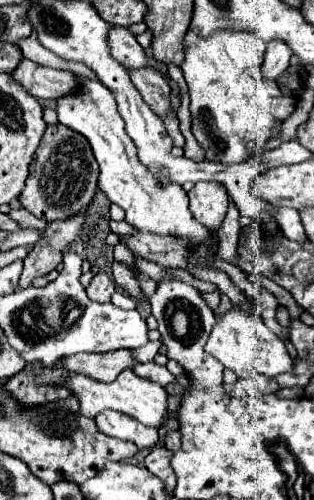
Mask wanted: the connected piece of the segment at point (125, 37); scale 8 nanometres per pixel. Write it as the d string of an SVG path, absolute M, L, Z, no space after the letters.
M111 26L109 34L107 34L107 40L109 40L111 56L113 56L117 62L121 62L123 66L129 66L129 68L147 66L147 56L145 56L145 52L141 52L141 46L137 44L135 36L133 36L127 28Z

